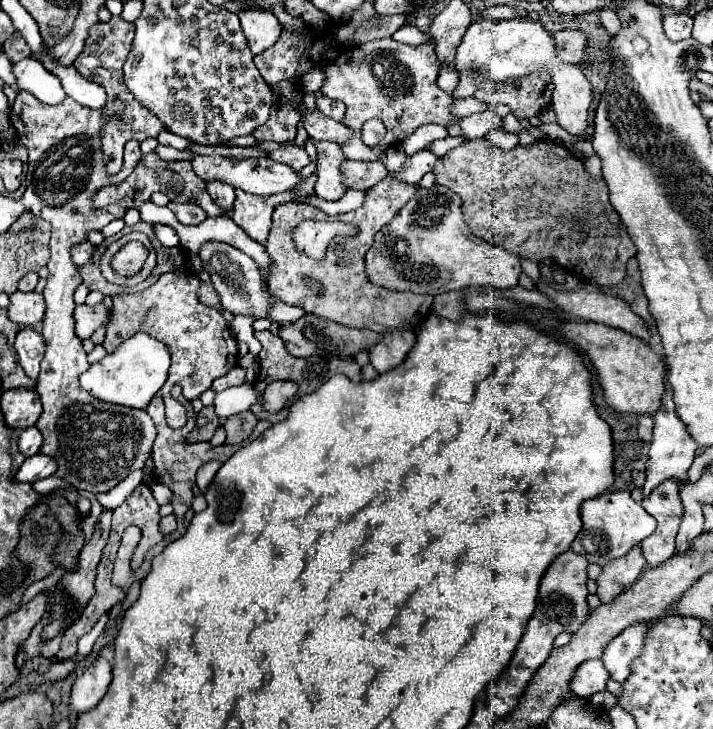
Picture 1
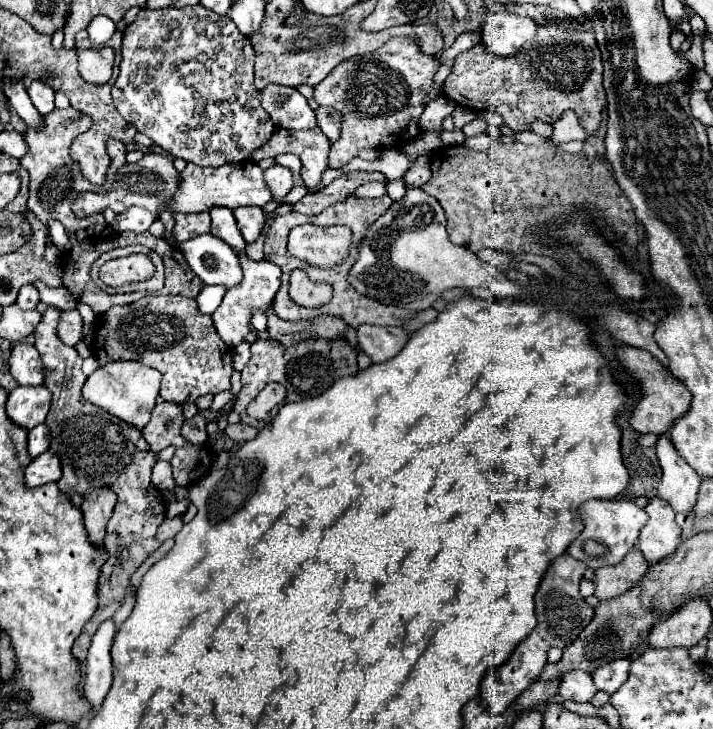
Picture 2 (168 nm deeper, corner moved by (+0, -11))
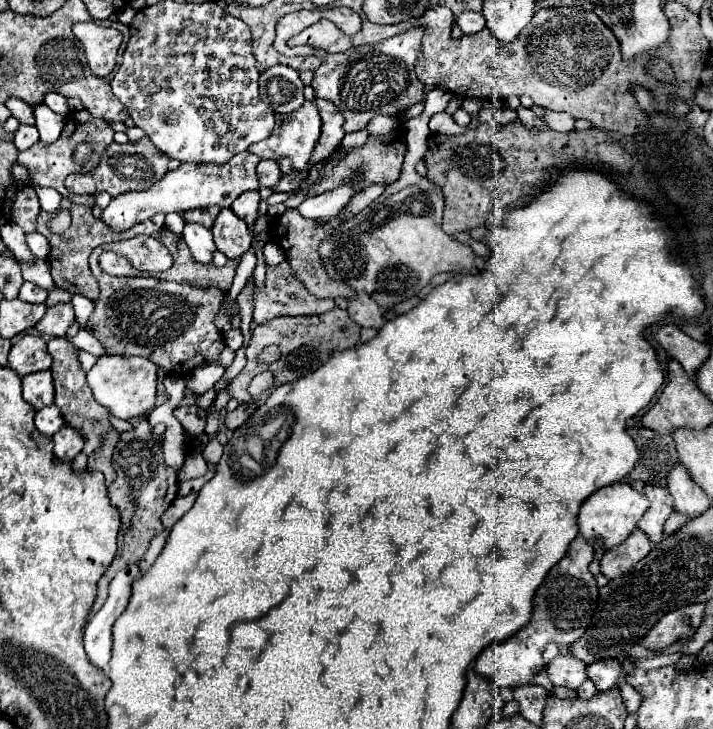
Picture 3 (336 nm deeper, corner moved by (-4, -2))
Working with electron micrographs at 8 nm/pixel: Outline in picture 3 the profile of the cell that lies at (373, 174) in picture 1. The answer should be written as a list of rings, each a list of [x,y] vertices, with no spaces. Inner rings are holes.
[[[387,134],[387,136],[369,136],[367,144],[363,148],[351,150],[351,152],[343,152],[343,154],[333,154],[327,162],[327,166],[323,168],[323,172],[319,174],[317,184],[313,184],[311,188],[291,196],[285,206],[287,208],[297,208],[305,198],[329,192],[341,184],[357,184],[359,188],[367,188],[369,184],[393,184],[399,178],[401,172],[401,164],[405,158],[405,142],[399,140],[397,134]]]

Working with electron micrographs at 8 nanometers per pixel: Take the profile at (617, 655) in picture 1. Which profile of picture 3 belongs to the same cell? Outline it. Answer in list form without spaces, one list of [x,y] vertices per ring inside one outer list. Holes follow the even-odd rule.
[[[611,658],[609,662],[599,660],[599,662],[593,662],[587,666],[587,674],[595,682],[597,690],[603,692],[603,690],[611,690],[617,684],[617,680],[623,674],[623,666],[617,658]]]

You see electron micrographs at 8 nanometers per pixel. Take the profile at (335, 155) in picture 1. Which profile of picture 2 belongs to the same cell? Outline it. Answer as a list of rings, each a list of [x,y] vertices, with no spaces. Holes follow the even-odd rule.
[[[315,127],[315,131],[275,129],[273,137],[263,147],[259,147],[251,153],[251,159],[261,161],[265,157],[293,153],[303,163],[301,175],[303,175],[305,185],[315,187],[321,183],[321,173],[327,169],[329,147],[331,147],[331,143],[319,127]]]

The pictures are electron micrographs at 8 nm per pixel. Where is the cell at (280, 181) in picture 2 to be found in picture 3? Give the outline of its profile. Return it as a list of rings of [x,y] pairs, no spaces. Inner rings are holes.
[[[261,160],[259,162],[259,184],[261,186],[277,186],[281,180],[281,170],[275,160]]]

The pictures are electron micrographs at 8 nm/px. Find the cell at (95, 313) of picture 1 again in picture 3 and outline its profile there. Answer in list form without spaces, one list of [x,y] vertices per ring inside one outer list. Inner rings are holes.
[[[67,302],[67,304],[55,304],[53,308],[47,308],[45,316],[37,322],[35,328],[49,336],[65,336],[73,322],[75,322],[75,312],[71,302]]]

